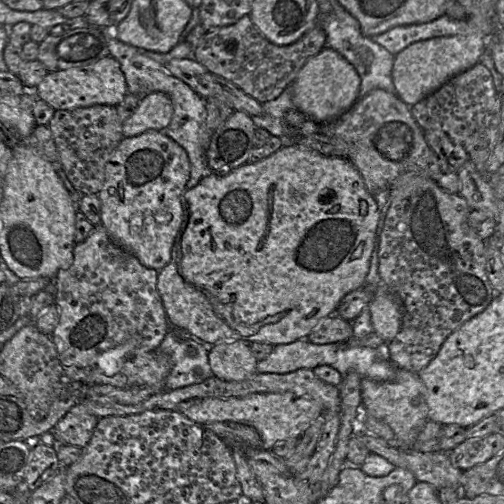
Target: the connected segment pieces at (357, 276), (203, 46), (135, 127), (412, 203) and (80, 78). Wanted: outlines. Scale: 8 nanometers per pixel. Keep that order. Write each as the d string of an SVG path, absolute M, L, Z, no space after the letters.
M285 145L268 158L256 163L246 163L232 172L209 172L197 186L185 190L183 205L184 222L174 242L171 261L159 271L157 279L157 290L172 328L185 330L212 345L236 340L269 343L273 346L289 344L307 338L319 322L334 315L346 294L364 287L379 211L375 197L367 190L360 172L348 158L327 157L303 146Z
M247 15L232 25L207 31L194 49L193 59L260 103L266 103L276 99L293 82L307 61L324 47L326 34L319 24L294 43L278 46L269 42Z
M153 92L140 99L134 114L123 122L124 137L140 135L148 130L164 131L173 117L174 107L170 97L163 92Z
M407 172L399 176L392 184L390 192L390 206L385 216L378 251L379 275L382 285L389 291L394 292L400 298L403 313L401 328L395 338L385 345L384 353L398 369L404 369L418 374L437 356L442 344L452 332L458 329L464 322L487 308L494 297L494 290L491 287L485 269L486 241L482 240L469 226L468 216L471 212L471 208L461 195L458 193L449 193L443 190L434 180L415 172Z
M112 56L81 67L73 67L63 71L48 72L36 87L37 98L45 101L55 110L74 110L93 105L117 106L124 100L128 87L119 62Z

